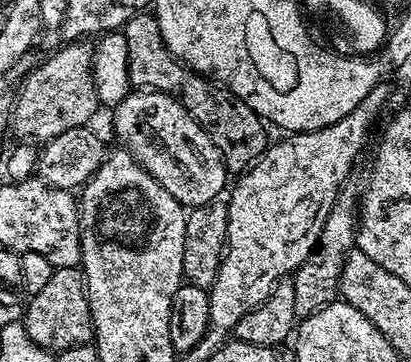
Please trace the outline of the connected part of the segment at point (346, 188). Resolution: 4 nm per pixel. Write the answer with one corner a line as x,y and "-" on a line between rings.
353,170
334,198
334,206
326,218
326,226
322,226
322,234
310,250
306,262
298,266
291,277
294,286
294,310
297,317
303,318
322,310
327,304
337,303
340,296
340,279
342,266
346,262
350,249
356,243
356,230
360,215
360,197
364,191
365,181
359,171

